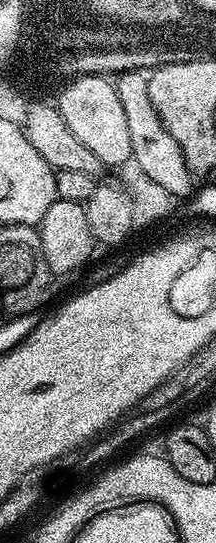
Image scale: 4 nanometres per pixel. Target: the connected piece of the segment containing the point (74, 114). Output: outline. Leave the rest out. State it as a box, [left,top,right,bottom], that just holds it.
[60,76,132,166]

